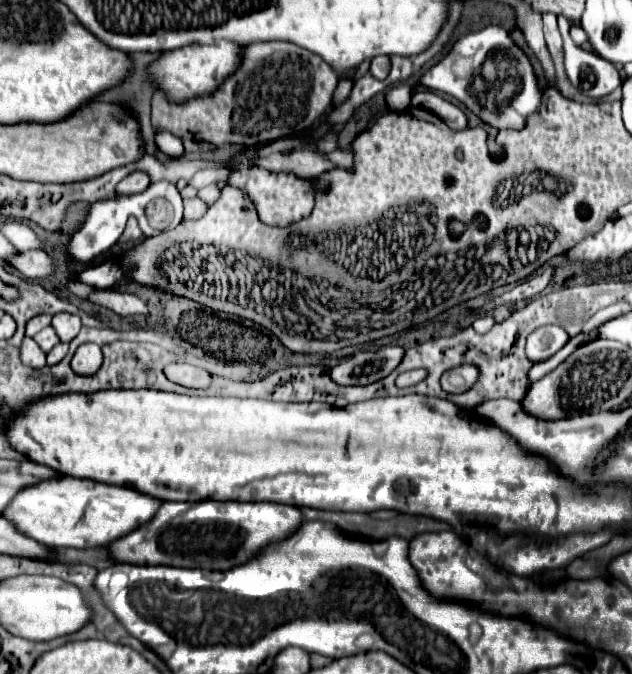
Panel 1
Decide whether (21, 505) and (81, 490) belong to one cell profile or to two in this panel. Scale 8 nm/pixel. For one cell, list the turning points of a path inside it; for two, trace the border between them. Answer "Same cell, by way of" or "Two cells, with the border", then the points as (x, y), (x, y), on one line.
Same cell, by way of (69, 488)

